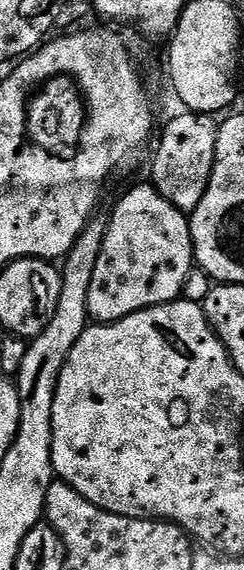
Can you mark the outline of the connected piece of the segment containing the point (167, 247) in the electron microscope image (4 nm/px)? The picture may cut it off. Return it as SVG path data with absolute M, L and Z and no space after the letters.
M137 186L127 191L118 200L113 215L108 215L103 252L99 252L95 276L91 276L91 292L87 292L90 319L97 324L118 322L140 310L178 301L183 284L194 269L193 241L186 211L172 206L156 186Z

